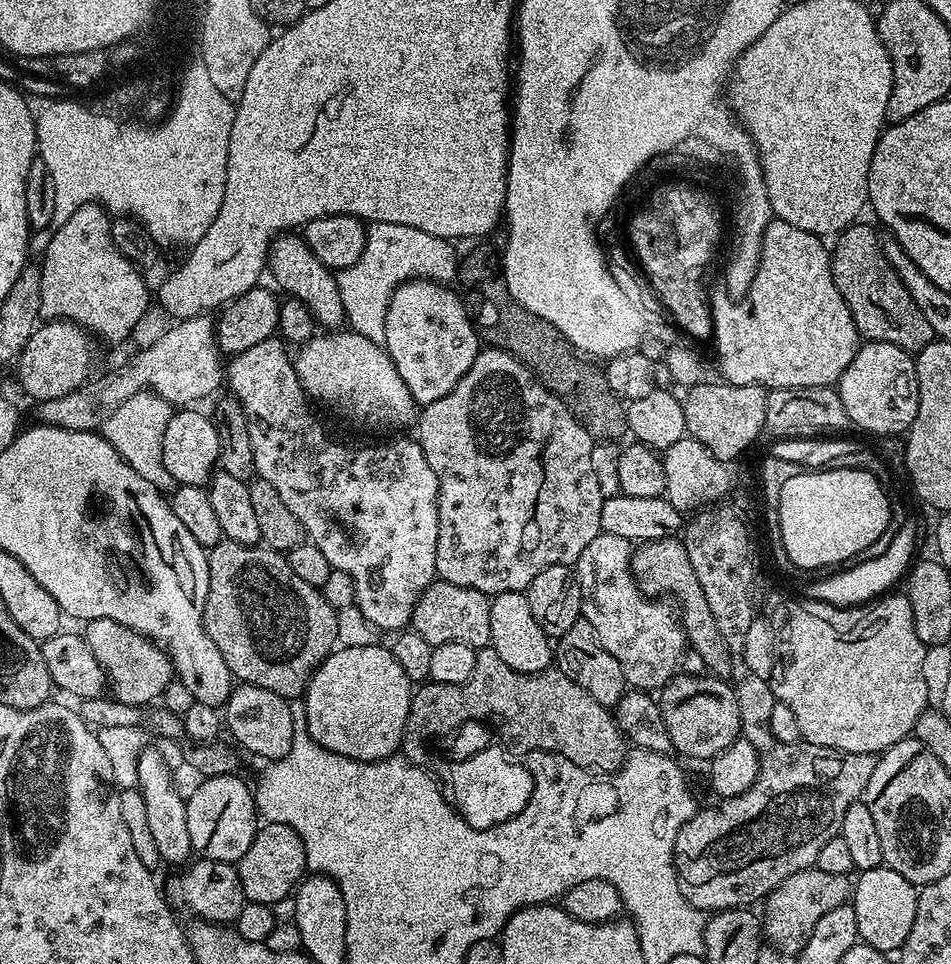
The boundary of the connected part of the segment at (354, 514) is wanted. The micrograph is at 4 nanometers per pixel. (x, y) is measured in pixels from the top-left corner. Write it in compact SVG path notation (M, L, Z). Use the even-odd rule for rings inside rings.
M273 338L242 350L242 354L231 357L226 364L226 384L232 387L231 395L246 414L256 476L278 490L278 498L290 506L294 518L302 522L307 539L326 554L326 562L330 562L332 569L346 570L354 578L355 607L360 608L361 614L374 627L395 634L411 625L418 598L437 579L438 478L415 439L392 440L373 448L351 448L331 440L312 413L310 397L287 350L283 339Z

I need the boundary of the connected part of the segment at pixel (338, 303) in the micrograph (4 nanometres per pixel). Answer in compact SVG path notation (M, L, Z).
M280 234L272 241L268 250L267 271L272 272L271 283L275 285L285 297L301 300L316 319L317 325L324 330L336 330L345 323L342 310L342 298L338 295L338 286L333 269L325 266L316 257L314 250L304 241L300 234Z

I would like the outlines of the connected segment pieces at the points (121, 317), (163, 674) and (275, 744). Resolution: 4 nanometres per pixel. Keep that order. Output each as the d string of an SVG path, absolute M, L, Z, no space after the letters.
M87 204L74 210L70 218L59 221L52 234L53 236L46 240L46 247L42 252L44 262L39 265L41 317L48 320L70 320L73 324L79 324L93 337L101 336L112 344L122 343L139 326L140 319L148 312L148 284L144 281L145 273L134 267L114 246L110 238L109 213L98 204Z
M110 618L89 620L83 625L82 635L94 658L103 666L110 685L111 695L120 703L144 706L151 700L159 701L166 686L174 678L172 660L167 651L155 640L140 636L134 630Z
M243 682L237 683L222 709L222 720L226 725L226 732L229 732L246 751L261 756L264 762L290 754L290 746L294 742L292 704L283 696L274 694L274 690Z

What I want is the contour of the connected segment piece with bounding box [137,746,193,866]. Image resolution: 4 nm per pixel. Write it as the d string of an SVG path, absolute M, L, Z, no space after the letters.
M156 746L145 747L140 753L137 760L137 785L146 802L146 819L154 842L158 845L158 854L165 865L180 866L193 855L193 850L190 830L186 826L186 800L182 792L180 796L179 790L172 785L172 774L173 769L163 760Z

